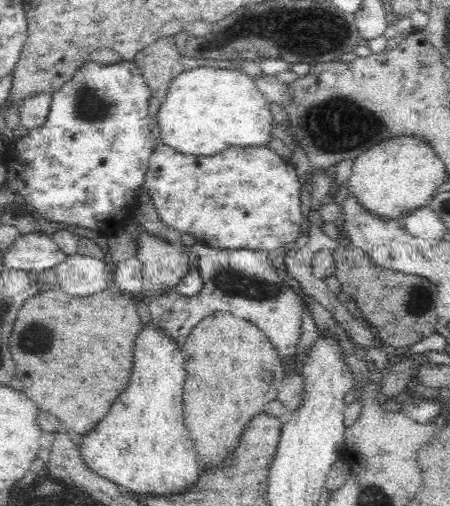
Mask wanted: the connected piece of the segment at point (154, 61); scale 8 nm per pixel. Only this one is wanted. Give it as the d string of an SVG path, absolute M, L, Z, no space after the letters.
M164 37L158 40L157 43L146 47L141 50L132 60L132 62L139 67L139 71L143 74L144 80L150 87L153 96L164 104L163 98L166 96L170 83L179 74L185 73L186 71L200 68L201 66L218 68L219 66L224 67L226 64L218 64L218 60L196 60L196 58L184 58L184 56L178 53L176 49L175 41L173 37Z

